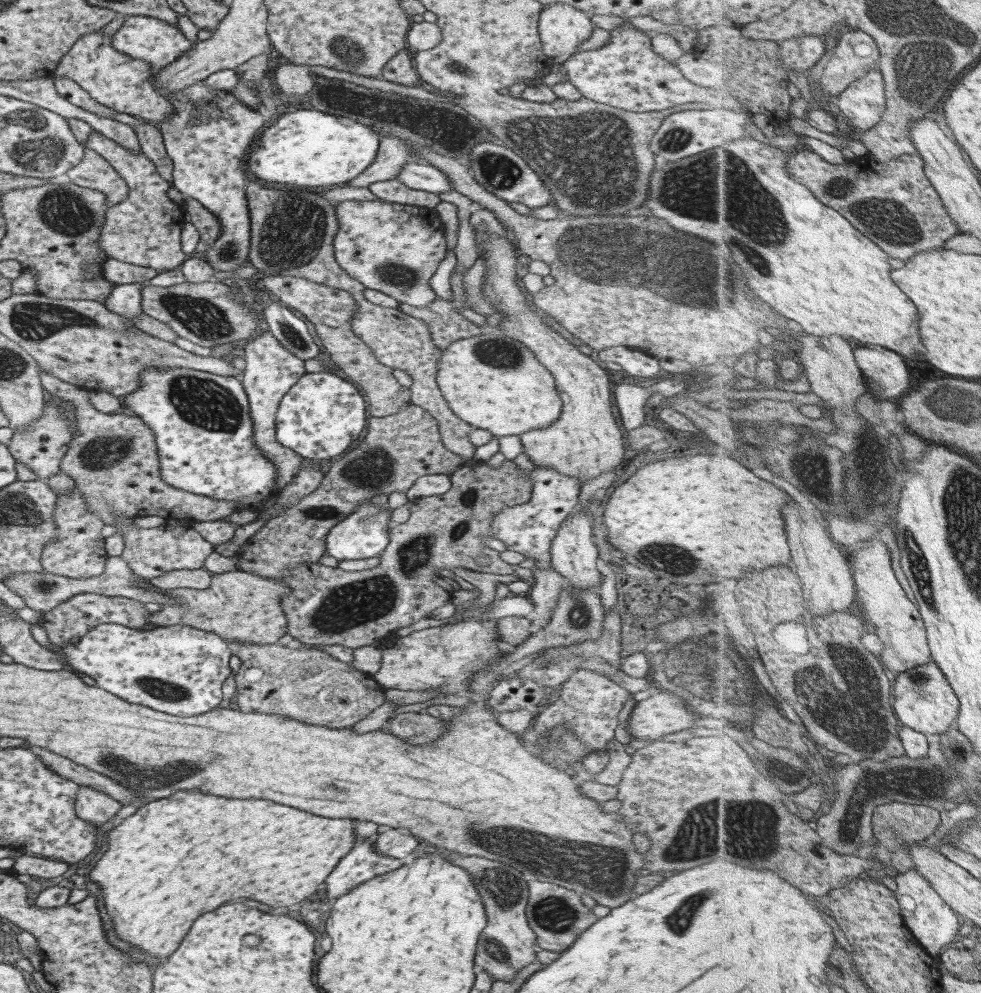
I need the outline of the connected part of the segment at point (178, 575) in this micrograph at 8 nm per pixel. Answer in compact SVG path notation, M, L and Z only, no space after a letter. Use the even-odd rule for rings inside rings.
M204 569L195 570L173 570L167 574L161 574L153 580L148 580L149 584L159 590L171 590L175 588L189 588L195 590L205 590L210 585L211 575Z

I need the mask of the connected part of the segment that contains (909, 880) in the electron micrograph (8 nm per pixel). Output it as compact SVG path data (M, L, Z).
M912 868L896 878L895 896L901 902L901 916L905 916L905 924L917 937L921 946L932 956L943 959L939 952L943 946L955 940L959 934L963 918L948 904L948 902L933 888L931 881L925 878L917 869Z

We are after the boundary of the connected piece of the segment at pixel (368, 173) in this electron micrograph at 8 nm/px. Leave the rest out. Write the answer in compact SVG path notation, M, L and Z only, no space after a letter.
M388 135L382 137L379 140L379 149L370 166L361 171L359 176L337 186L365 188L379 181L395 179L401 167L413 160L413 149L410 144L401 139Z

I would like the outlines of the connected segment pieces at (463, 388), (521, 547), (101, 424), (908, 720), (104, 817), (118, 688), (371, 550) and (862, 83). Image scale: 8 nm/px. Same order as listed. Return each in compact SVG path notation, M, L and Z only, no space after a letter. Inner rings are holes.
M483 331L478 335L470 336L469 338L456 340L455 342L449 344L445 350L440 350L437 361L437 370L435 373L435 382L438 386L438 389L440 390L440 393L442 394L442 397L447 401L451 412L457 416L458 419L461 419L467 424L470 424L475 429L485 429L496 438L502 436L520 435L522 432L549 426L552 422L558 420L558 416L561 412L561 399L557 394L556 388L554 387L553 377L542 364L535 362L533 358L533 353L527 350L523 344L517 343L517 340L513 340L512 338L505 336L500 332Z
M535 467L528 474L531 485L529 500L514 507L501 509L492 518L492 536L505 545L507 551L517 552L525 559L535 561L535 568L549 570L549 548L559 523L572 512L578 503L580 480L559 474L547 467Z
M48 372L40 373L40 385L47 397L59 401L70 416L72 435L60 458L59 471L74 480L86 508L103 525L113 525L116 516L159 516L185 522L211 522L229 516L234 502L173 488L160 477L160 464L153 433L143 421L125 411L103 414L95 410L85 390L67 384Z
M932 659L929 664L917 666L899 675L895 685L895 704L902 724L923 734L949 732L957 723L961 703L940 665Z
M78 785L74 808L81 821L95 825L99 830L108 828L118 820L120 804L96 788Z
M99 624L86 632L75 644L59 647L68 670L93 679L95 686L128 702L165 714L189 717L209 712L221 702L221 684L232 675L229 664L232 646L214 632L185 625L132 629L117 624Z
M367 500L358 504L353 512L329 529L324 541L325 554L338 562L379 557L389 541L387 530L393 526L389 517L390 512L386 508L375 507Z
M878 69L853 81L841 95L834 99L836 112L843 112L848 123L867 132L879 124L887 110L887 90L883 74Z

